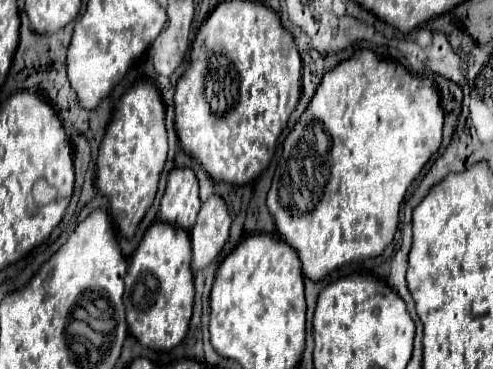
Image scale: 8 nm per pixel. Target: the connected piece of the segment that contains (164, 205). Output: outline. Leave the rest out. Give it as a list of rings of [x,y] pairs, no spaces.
[[[189,167],[173,169],[167,179],[167,189],[161,199],[159,219],[163,223],[193,229],[197,213],[201,209],[197,177]]]

